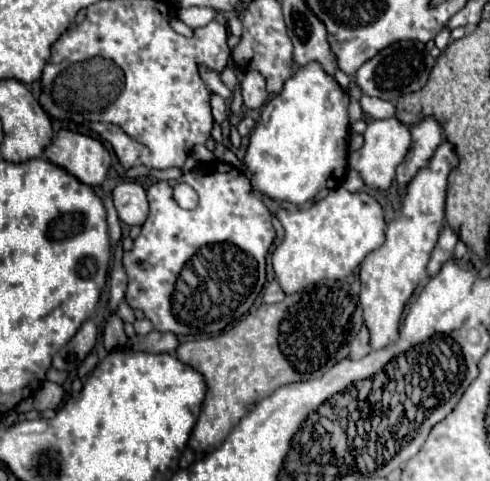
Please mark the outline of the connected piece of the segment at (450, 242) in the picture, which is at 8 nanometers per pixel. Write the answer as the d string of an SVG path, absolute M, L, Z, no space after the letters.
M444 225L442 231L440 231L440 237L438 237L438 243L436 243L436 247L434 247L432 259L430 259L430 263L428 263L428 273L430 273L430 277L436 275L436 273L440 271L440 267L442 267L442 263L448 261L448 259L454 255L454 245L456 245L456 241L458 241L458 237L456 237L456 233L452 231L452 227Z

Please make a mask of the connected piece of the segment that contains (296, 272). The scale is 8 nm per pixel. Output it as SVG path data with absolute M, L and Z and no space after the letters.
M342 185L330 189L330 193L310 209L286 211L280 207L276 217L284 225L286 237L272 253L272 265L286 295L320 279L346 279L370 251L384 243L386 223L380 203L364 191L350 193Z

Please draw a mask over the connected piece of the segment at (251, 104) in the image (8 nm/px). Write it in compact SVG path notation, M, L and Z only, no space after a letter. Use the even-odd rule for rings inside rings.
M246 71L246 77L242 81L242 97L248 109L260 109L266 103L266 79L260 75L260 71Z

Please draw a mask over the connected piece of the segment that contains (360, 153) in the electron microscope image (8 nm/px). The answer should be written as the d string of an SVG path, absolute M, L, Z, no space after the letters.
M396 117L374 119L372 123L368 123L368 129L364 133L364 147L348 155L348 165L360 173L360 177L368 187L386 191L392 185L396 165L404 159L408 147L410 147L410 131L402 121L398 121Z

